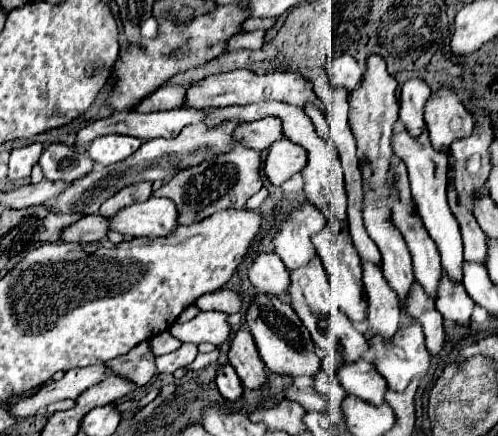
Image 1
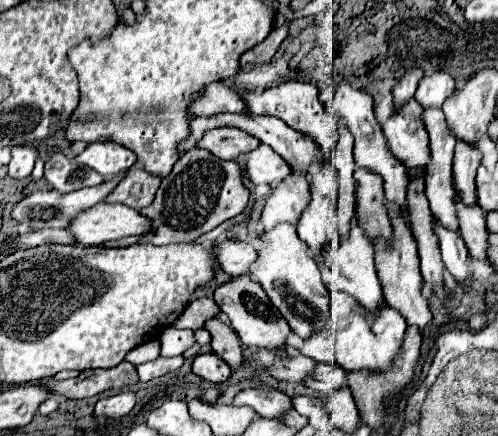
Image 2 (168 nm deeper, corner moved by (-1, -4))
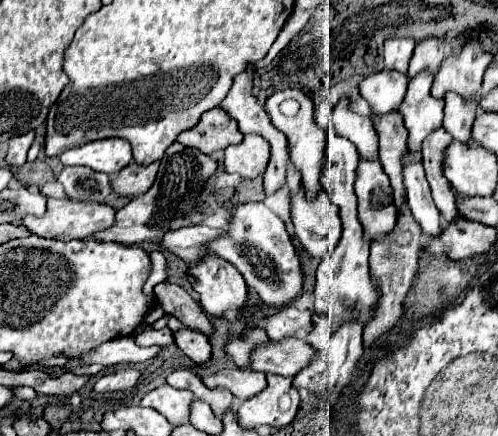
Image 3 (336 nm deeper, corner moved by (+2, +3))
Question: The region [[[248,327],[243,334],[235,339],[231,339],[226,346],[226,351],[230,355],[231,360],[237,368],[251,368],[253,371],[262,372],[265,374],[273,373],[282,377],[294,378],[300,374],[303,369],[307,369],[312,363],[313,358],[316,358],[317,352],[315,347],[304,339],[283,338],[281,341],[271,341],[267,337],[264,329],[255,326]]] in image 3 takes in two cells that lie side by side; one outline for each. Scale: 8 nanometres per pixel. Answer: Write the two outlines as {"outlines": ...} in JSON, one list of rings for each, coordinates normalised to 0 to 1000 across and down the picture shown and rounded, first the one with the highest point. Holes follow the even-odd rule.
{"outlines":[[[[506,748],[498,750],[480,773],[464,778],[454,794],[454,805],[476,844],[502,844],[508,803],[516,794],[544,784],[530,755],[518,748],[512,748],[512,752],[506,755]]],[[[568,775],[516,794],[506,810],[502,844],[532,858],[590,867],[616,846],[635,817],[633,796],[610,778]]]]}

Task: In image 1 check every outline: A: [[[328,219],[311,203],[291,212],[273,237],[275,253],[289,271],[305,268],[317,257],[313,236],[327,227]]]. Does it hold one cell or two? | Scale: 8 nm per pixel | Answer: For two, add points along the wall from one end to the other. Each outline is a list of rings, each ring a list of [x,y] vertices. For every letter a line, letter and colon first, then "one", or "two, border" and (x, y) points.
A: one

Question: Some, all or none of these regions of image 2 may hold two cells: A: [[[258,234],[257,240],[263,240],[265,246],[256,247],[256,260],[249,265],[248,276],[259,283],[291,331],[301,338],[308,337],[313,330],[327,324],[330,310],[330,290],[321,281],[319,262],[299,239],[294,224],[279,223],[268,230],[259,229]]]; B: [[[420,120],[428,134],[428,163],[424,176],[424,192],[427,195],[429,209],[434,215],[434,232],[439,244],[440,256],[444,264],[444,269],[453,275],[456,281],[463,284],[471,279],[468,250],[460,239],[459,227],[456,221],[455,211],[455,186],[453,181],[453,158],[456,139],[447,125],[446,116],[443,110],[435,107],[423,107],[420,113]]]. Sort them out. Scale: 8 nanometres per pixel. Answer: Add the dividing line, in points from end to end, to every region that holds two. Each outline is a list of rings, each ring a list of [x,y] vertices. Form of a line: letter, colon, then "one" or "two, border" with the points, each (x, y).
A: one
B: two, border (434, 217), (446, 227), (457, 232)

